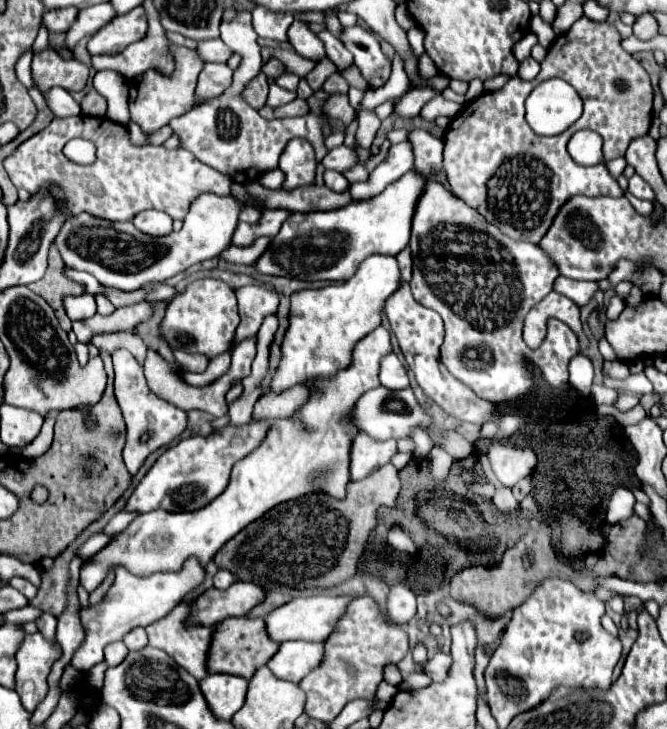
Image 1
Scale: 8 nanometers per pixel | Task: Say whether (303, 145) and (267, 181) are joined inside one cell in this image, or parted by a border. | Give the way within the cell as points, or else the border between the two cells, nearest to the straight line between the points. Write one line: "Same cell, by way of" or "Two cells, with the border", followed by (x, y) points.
Two cells, with the border (279, 167), (280, 170), (284, 172), (285, 176), (284, 183), (282, 184), (282, 189)

